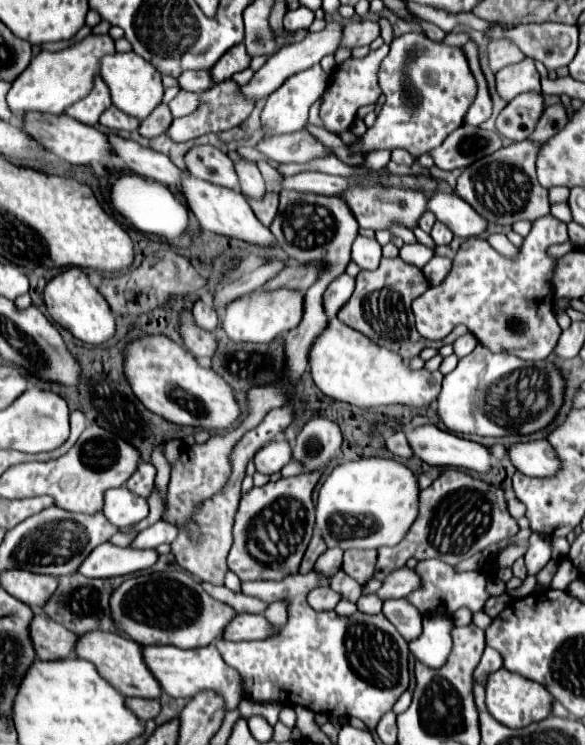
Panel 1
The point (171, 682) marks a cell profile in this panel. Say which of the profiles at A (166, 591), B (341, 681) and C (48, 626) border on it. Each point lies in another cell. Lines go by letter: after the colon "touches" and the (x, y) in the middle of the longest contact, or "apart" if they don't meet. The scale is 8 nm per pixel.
A: touches (178, 647)
B: touches (231, 667)
C: apart

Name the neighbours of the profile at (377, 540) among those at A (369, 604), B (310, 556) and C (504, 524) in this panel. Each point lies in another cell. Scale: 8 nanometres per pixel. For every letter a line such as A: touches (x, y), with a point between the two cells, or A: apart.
A: apart
B: touches (322, 538)
C: touches (408, 528)

